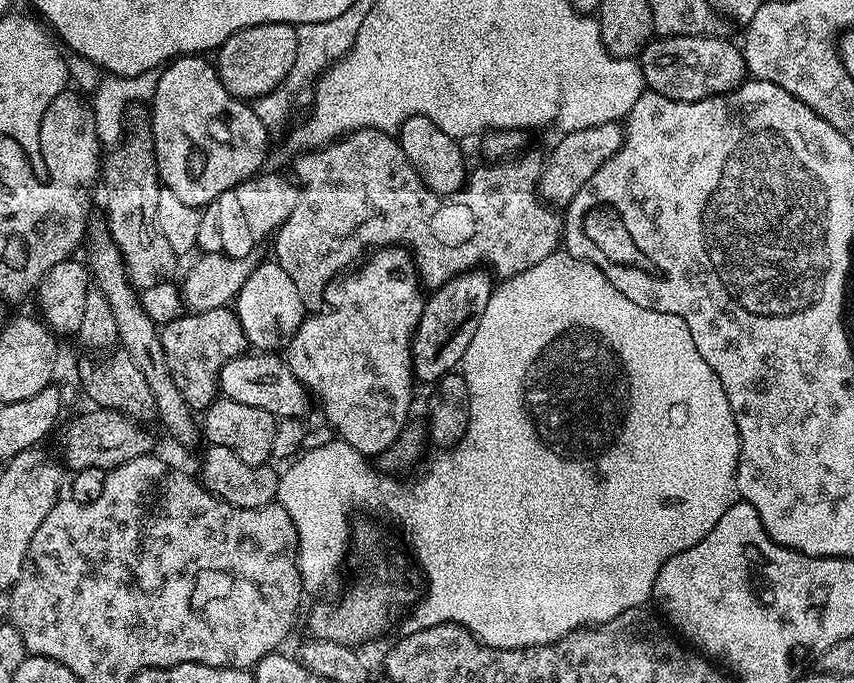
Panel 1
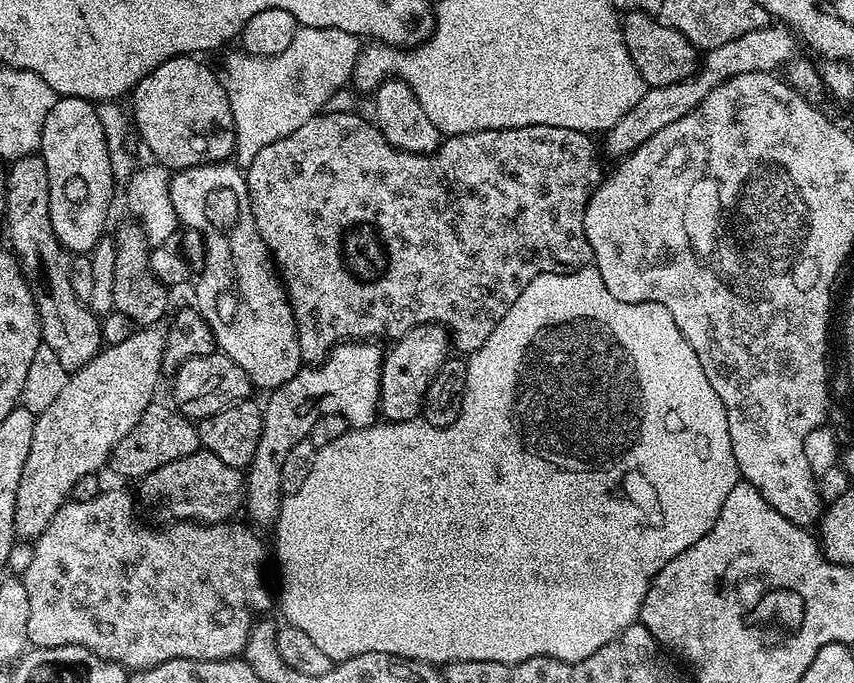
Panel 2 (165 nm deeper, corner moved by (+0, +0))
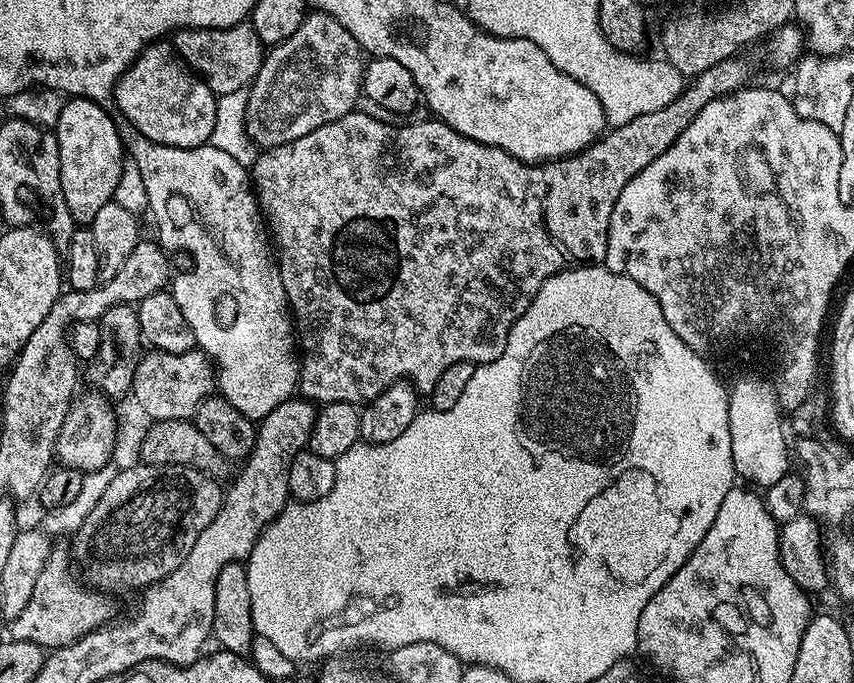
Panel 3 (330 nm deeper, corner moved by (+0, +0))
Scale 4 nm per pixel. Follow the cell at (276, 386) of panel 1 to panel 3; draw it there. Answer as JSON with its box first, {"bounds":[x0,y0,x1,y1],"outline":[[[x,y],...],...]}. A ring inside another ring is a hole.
{"bounds":[130,350,217,421],"outline":[[[148,350],[136,366],[130,393],[152,421],[187,420],[195,417],[196,407],[217,387],[214,365],[203,352],[193,350],[182,354]]]}

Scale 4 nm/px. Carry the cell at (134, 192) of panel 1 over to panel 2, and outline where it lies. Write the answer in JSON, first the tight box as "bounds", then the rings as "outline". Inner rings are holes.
{"bounds":[114,223,169,326],"outline":[[[139,223],[124,224],[114,233],[116,257],[114,258],[114,309],[126,314],[136,326],[161,323],[169,315],[169,285],[154,274],[150,245]]]}

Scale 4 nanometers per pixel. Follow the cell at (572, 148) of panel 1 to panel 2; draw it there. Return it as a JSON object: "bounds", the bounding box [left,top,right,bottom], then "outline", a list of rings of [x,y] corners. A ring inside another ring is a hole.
{"bounds":[603,22,798,158],"outline":[[[770,22],[762,30],[750,30],[750,34],[742,34],[742,38],[734,38],[722,46],[707,49],[703,53],[702,63],[690,78],[674,82],[670,86],[648,88],[638,106],[626,110],[626,114],[618,118],[618,122],[614,122],[614,126],[603,133],[603,151],[605,148],[610,155],[616,156],[615,158],[629,156],[634,150],[638,150],[638,146],[642,146],[642,142],[654,138],[658,130],[663,130],[665,126],[670,126],[670,122],[678,122],[678,118],[690,114],[690,110],[697,108],[706,98],[706,94],[722,86],[722,82],[738,74],[775,73],[783,69],[797,55],[796,44],[798,45],[798,37],[791,28],[779,22]]]}

